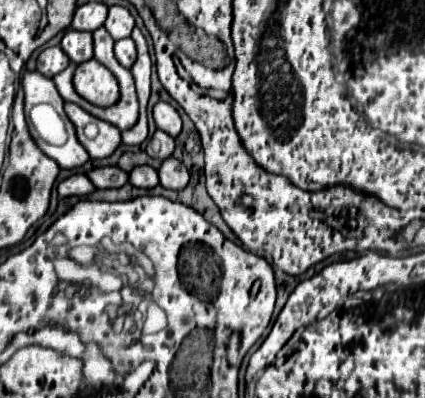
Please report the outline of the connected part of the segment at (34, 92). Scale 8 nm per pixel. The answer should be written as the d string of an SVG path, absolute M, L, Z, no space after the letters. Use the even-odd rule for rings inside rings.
M32 70L32 72L24 74L22 86L24 86L24 94L26 94L26 102L24 102L26 112L30 112L30 108L34 108L36 104L44 102L44 104L54 106L60 116L66 116L64 108L62 108L64 100L58 94L58 90L56 90L56 86L54 86L54 82L50 78L40 74L38 70Z

